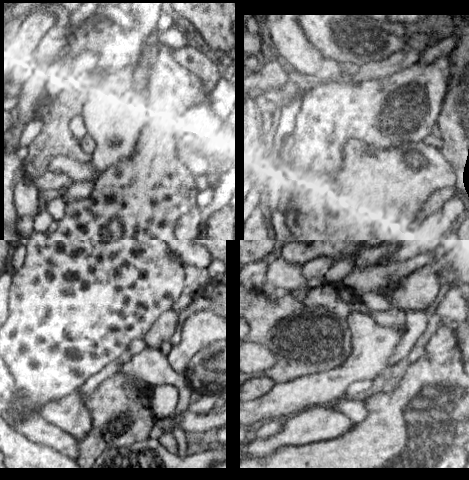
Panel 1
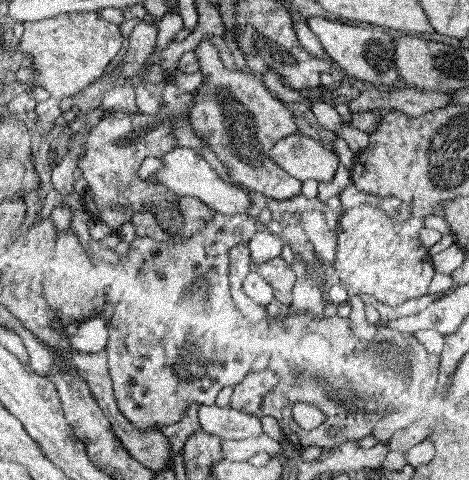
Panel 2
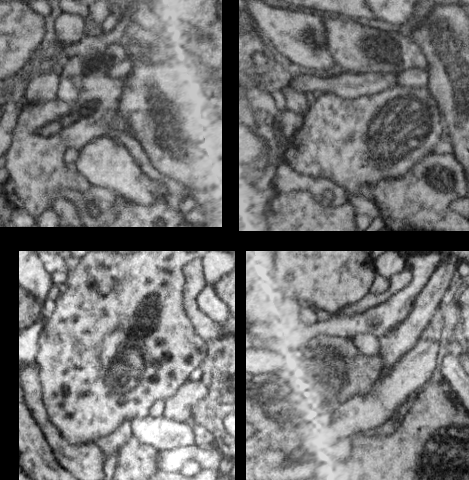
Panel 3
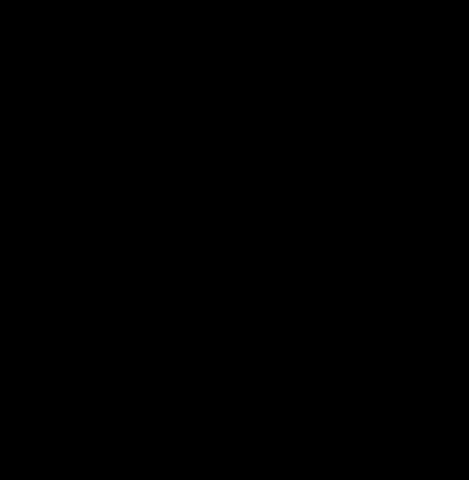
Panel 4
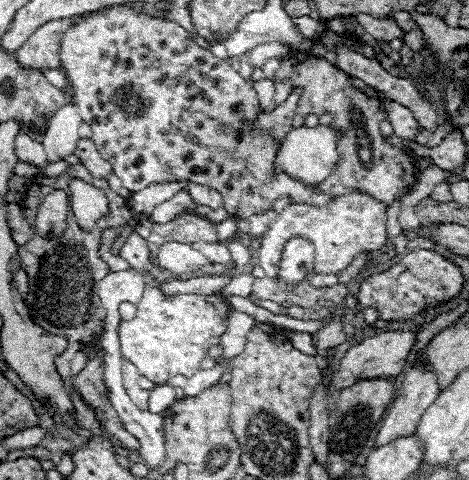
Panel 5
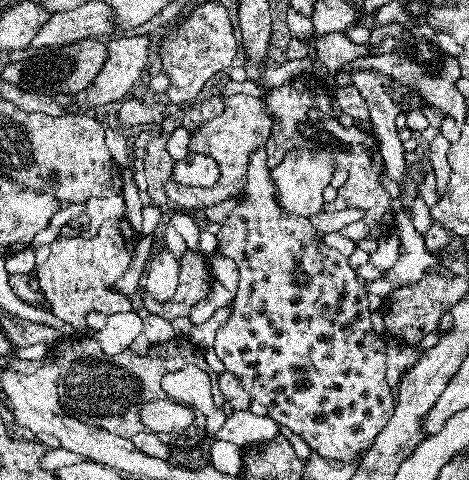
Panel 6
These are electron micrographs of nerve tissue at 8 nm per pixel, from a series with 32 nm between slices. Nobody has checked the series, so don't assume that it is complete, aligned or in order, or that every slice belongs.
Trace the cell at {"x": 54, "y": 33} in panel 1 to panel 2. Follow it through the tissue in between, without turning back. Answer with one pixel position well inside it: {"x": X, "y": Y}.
{"x": 121, "y": 99}

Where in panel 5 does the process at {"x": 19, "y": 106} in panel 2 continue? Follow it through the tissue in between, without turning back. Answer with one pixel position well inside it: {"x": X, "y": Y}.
{"x": 413, "y": 41}

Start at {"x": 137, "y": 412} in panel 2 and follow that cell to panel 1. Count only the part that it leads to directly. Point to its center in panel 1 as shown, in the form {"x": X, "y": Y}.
{"x": 97, "y": 273}

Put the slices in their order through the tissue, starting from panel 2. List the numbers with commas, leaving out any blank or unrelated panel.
2, 3, 5, 6, 1

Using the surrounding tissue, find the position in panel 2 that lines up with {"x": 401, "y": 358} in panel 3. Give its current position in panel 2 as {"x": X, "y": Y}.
{"x": 464, "y": 354}

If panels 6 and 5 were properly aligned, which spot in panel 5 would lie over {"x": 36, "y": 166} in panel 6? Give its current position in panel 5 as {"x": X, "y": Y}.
{"x": 257, "y": 412}

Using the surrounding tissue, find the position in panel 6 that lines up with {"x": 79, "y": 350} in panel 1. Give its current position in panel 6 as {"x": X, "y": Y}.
{"x": 313, "y": 412}

